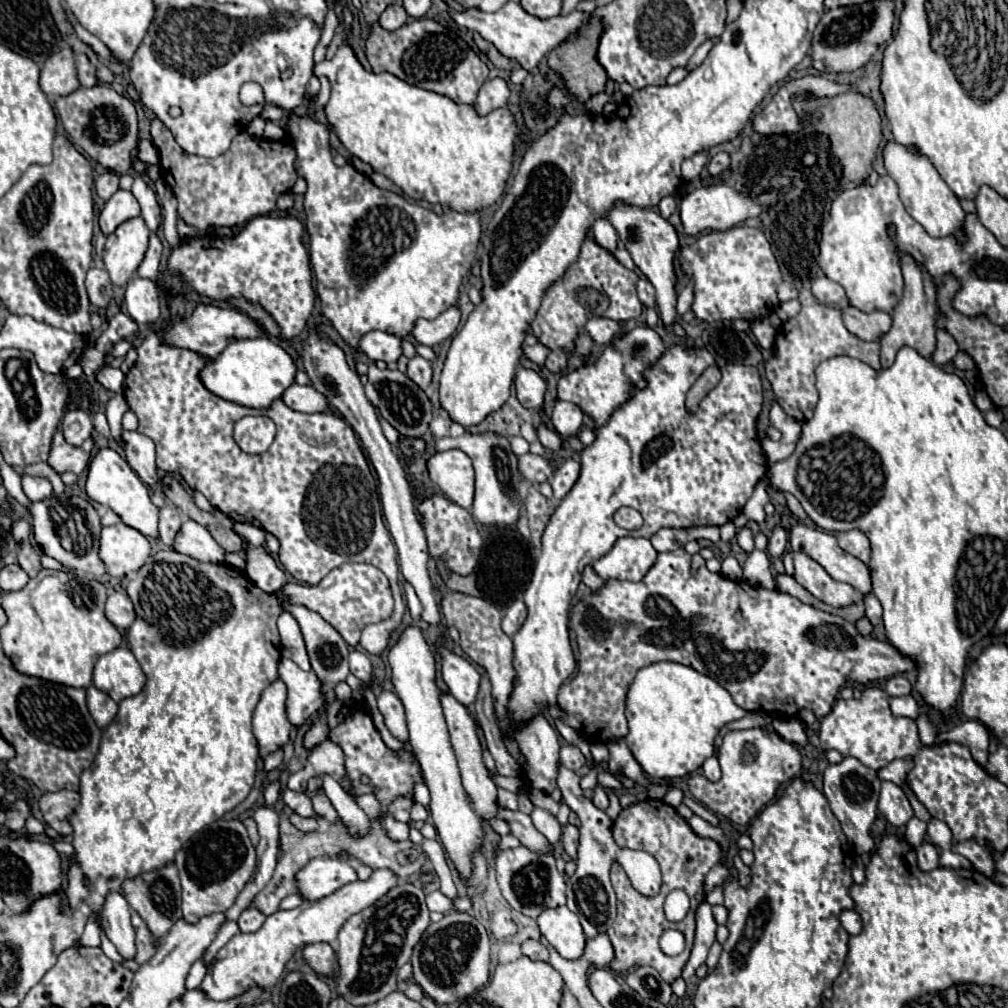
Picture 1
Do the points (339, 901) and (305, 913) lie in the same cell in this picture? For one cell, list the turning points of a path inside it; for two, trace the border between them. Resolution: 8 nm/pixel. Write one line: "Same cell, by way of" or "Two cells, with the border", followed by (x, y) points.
Same cell, by way of (314, 915)

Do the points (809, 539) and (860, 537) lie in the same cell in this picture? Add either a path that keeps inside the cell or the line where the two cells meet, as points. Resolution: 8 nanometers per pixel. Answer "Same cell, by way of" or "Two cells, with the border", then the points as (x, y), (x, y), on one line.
Two cells, with the border (835, 533), (842, 550), (849, 552), (852, 556), (856, 556), (856, 558), (868, 564)

